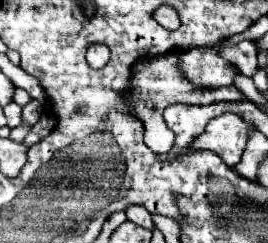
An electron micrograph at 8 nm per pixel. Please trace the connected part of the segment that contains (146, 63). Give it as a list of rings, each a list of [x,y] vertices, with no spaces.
[[[172,52],[166,56],[158,58],[144,58],[134,66],[134,76],[132,76],[132,96],[128,98],[130,104],[130,114],[138,114],[138,118],[144,122],[146,134],[144,142],[146,146],[156,152],[156,154],[168,154],[174,146],[174,134],[166,134],[164,130],[164,120],[162,120],[162,108],[174,102],[188,102],[188,104],[198,104],[206,106],[212,102],[220,100],[244,100],[244,94],[236,86],[222,86],[222,88],[198,88],[190,80],[186,80],[184,72],[180,70],[180,54]]]

